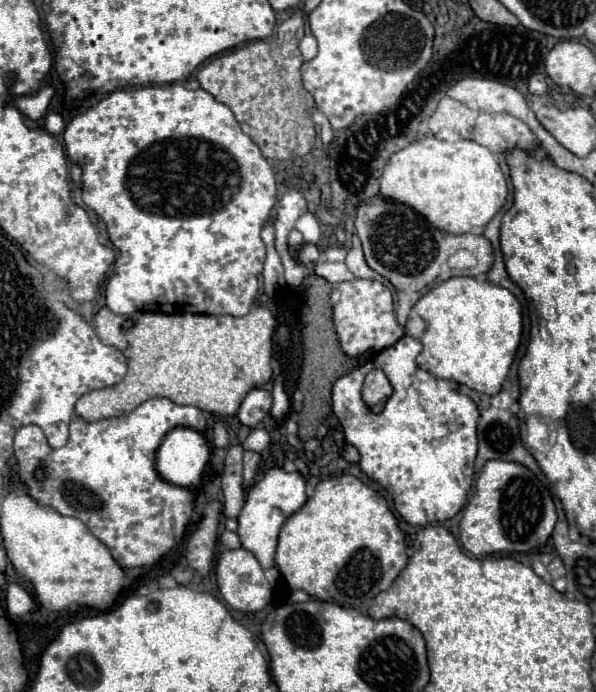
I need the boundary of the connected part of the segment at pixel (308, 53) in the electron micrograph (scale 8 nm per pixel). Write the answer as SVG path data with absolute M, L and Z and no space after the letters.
M306 35L302 41L300 41L300 51L304 55L304 59L312 59L316 55L316 39L312 35Z

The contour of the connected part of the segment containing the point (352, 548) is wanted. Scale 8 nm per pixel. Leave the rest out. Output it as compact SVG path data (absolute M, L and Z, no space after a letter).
M342 475L338 479L320 481L306 505L286 519L280 531L274 561L292 591L302 589L314 599L334 601L336 605L352 607L366 615L372 599L378 593L386 591L394 583L398 573L406 567L408 555L404 535L398 529L398 521L388 509L386 501L376 491L366 487L360 479L352 475Z

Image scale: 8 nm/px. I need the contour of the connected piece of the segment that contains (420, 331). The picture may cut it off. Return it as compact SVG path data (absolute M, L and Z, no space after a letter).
M452 277L430 289L410 311L404 327L422 343L418 367L434 377L496 395L508 375L522 337L522 309L504 287L474 277Z

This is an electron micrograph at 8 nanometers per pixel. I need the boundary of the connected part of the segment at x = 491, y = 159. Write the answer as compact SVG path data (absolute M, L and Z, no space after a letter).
M430 135L392 155L378 193L394 203L408 203L434 227L460 235L482 229L506 203L508 187L496 157L486 147L468 139L448 143Z

